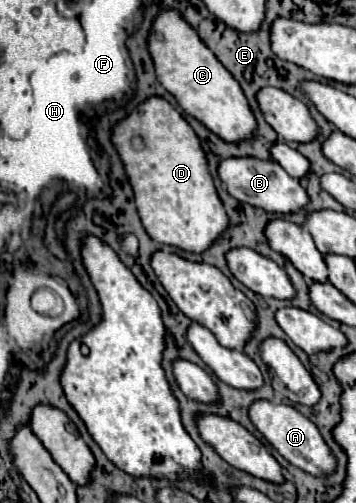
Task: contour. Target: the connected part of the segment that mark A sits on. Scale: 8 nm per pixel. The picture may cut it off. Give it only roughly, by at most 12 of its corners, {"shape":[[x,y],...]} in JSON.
{"shape":[[256,399],[248,417],[292,465],[334,471],[316,425],[292,405]]}

